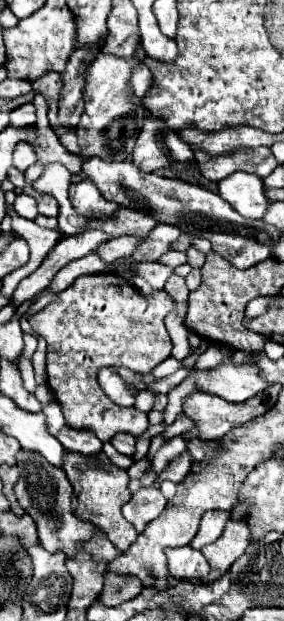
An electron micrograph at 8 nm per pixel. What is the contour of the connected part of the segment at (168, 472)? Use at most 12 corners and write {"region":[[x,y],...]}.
{"region":[[181,452],[159,474],[161,480],[181,482],[189,474],[191,456]]}

